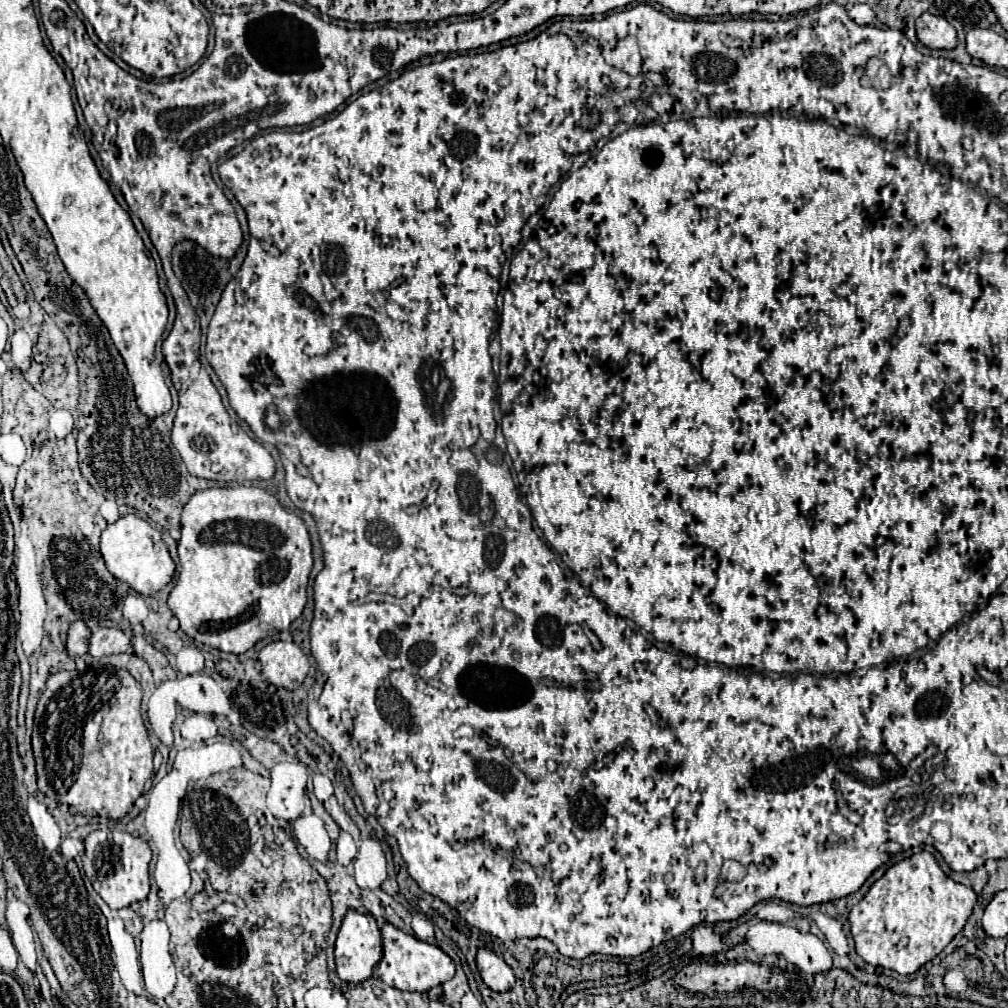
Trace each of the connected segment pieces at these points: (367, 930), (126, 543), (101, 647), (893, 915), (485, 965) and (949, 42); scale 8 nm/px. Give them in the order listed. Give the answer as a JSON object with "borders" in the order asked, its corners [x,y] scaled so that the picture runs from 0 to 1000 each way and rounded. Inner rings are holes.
{"borders":[[[[345,904],[333,932],[331,947],[333,947],[333,965],[339,973],[349,975],[349,977],[365,973],[379,951],[379,928],[373,918],[373,912],[357,904]]],[[[133,509],[121,511],[117,517],[105,521],[99,533],[99,547],[107,566],[141,590],[153,590],[161,580],[169,578],[175,564],[159,527]]],[[[97,622],[93,624],[89,632],[89,650],[91,652],[105,652],[105,650],[115,650],[123,648],[129,642],[129,634],[123,630],[121,624],[105,624]]],[[[913,844],[887,860],[883,860],[859,886],[859,890],[845,900],[841,914],[843,924],[849,936],[849,945],[863,957],[885,961],[893,967],[905,967],[909,965],[917,955],[925,953],[958,918],[960,910],[964,908],[964,902],[968,900],[968,886],[944,874],[931,858],[925,846]]],[[[474,941],[472,957],[474,957],[478,973],[488,983],[502,985],[502,983],[510,981],[510,977],[512,977],[510,963],[502,957],[502,953],[498,949],[490,947],[490,943],[486,943],[486,941]]],[[[917,13],[909,19],[909,35],[911,41],[923,49],[946,49],[948,47],[948,31],[937,19],[923,13]]]]}

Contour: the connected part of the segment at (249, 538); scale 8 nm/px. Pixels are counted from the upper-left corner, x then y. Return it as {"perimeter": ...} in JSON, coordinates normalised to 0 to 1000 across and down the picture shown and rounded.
{"perimeter":[[[254,481],[194,487],[183,501],[179,519],[179,572],[167,592],[167,602],[187,632],[210,644],[238,650],[254,636],[287,624],[290,616],[300,610],[306,572],[312,561],[310,537],[302,517],[294,509],[284,507],[270,489]]]}

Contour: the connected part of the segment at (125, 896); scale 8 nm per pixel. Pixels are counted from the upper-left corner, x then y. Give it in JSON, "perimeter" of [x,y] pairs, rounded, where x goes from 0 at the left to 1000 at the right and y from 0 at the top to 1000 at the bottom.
{"perimeter":[[[93,824],[83,832],[83,838],[85,838],[85,846],[81,850],[83,866],[109,902],[129,900],[131,896],[143,894],[147,890],[151,842],[143,832],[121,824]]]}

